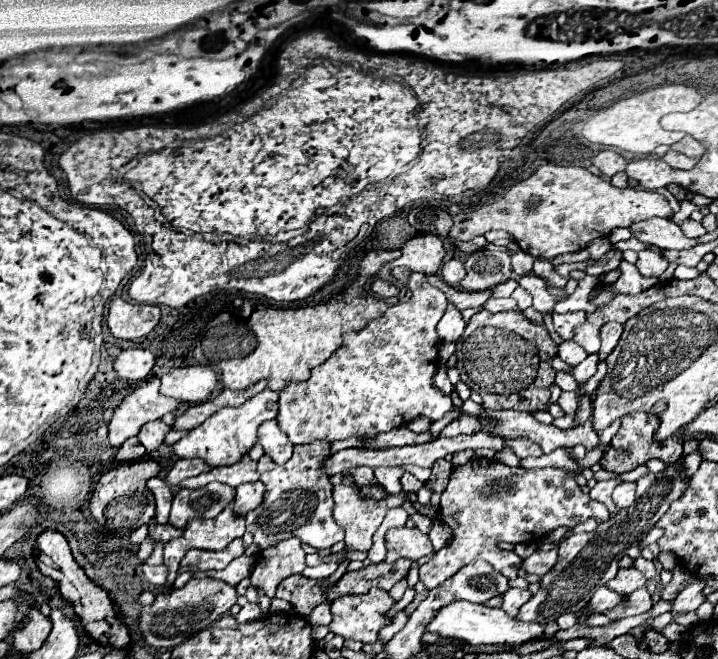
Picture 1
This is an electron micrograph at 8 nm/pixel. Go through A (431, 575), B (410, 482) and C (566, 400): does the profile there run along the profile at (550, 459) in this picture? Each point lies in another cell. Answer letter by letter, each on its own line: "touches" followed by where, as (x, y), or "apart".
A: touches (551, 466)
B: apart
C: apart

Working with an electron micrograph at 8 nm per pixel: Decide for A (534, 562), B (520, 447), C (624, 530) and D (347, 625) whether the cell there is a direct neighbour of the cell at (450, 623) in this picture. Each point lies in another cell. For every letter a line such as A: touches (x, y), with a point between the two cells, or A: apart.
A: apart
B: apart
C: touches (529, 621)
D: apart

